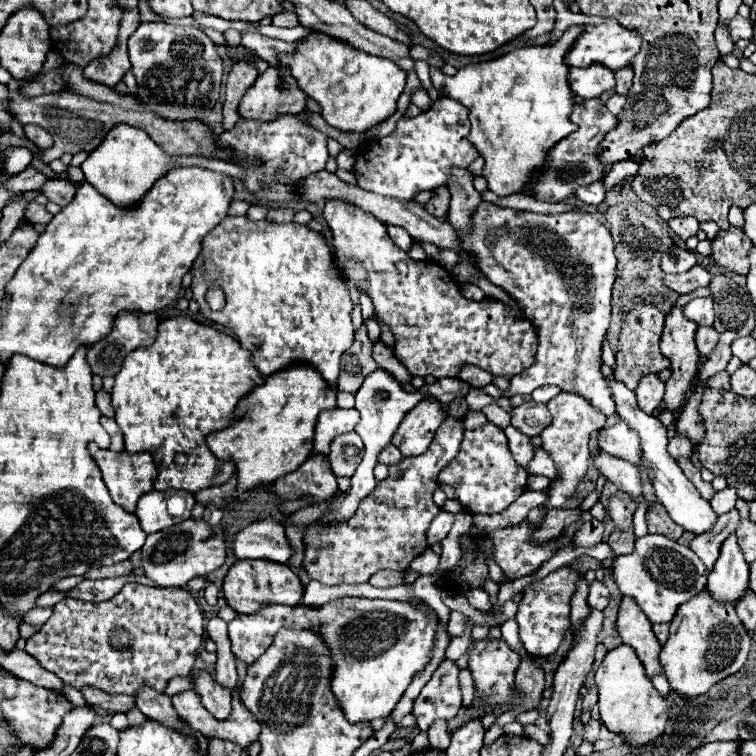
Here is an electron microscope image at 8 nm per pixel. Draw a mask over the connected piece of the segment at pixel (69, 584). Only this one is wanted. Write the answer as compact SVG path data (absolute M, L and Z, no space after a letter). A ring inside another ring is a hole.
M68 576L56 582L52 589L66 592L73 589L83 580L83 576Z

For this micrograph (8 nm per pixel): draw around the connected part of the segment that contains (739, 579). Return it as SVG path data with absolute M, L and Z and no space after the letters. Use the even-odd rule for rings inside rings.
M730 534L720 550L714 570L708 574L708 590L724 602L738 602L738 596L748 588L748 562L744 560L736 534Z

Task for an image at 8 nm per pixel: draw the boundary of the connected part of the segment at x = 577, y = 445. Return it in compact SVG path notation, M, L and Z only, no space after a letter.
M560 392L546 406L552 414L552 422L542 430L540 438L542 438L542 448L550 454L550 458L558 466L558 478L552 478L550 486L546 488L548 498L540 506L542 516L546 516L550 510L562 508L564 502L576 492L580 480L584 478L584 474L588 470L588 458L590 458L588 438L590 438L590 432L600 430L606 422L602 412L598 412L596 408L590 408L590 404L586 404L586 400L582 400L580 396L574 396L570 392Z

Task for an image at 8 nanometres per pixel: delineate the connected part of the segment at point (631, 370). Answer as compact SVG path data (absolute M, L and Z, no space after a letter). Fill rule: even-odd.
M638 304L634 306L624 322L622 322L622 332L620 332L620 352L616 354L616 368L614 368L614 376L628 384L630 390L636 390L636 384L640 382L642 376L650 374L650 372L660 372L664 368L670 366L670 360L666 360L666 356L660 352L660 336L664 330L664 314L658 312L656 306L648 306L648 304Z

